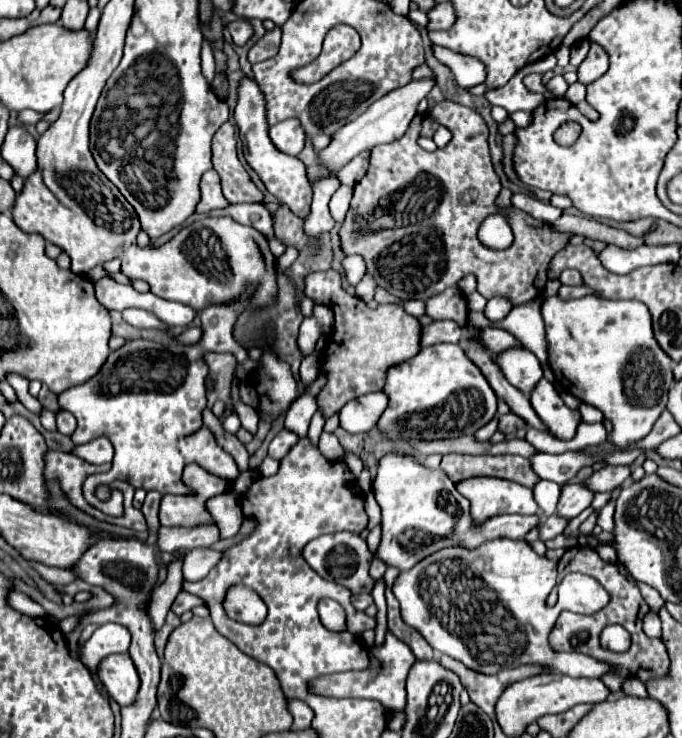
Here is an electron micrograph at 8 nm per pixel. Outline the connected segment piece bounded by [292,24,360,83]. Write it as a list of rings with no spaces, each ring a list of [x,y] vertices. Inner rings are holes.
[[[340,24],[328,31],[324,39],[324,51],[312,63],[292,72],[299,83],[314,83],[322,79],[330,69],[350,59],[360,49],[360,36],[348,25]]]

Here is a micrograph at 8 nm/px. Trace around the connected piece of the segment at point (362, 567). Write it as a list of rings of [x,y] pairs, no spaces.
[[[340,531],[340,533],[328,533],[312,539],[304,549],[302,549],[304,561],[326,581],[334,581],[338,585],[348,587],[354,595],[372,591],[374,581],[368,575],[370,561],[374,559],[364,537],[362,535],[352,535],[352,531]]]

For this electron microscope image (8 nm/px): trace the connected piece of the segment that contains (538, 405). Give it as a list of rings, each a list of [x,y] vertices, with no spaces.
[[[544,377],[530,395],[530,403],[548,431],[558,439],[572,439],[576,425],[580,423],[580,413],[564,405],[562,397],[556,393],[554,385]]]

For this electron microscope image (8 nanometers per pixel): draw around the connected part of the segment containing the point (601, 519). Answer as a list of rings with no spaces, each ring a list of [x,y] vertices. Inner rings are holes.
[[[612,502],[606,504],[603,509],[600,510],[597,525],[599,525],[603,531],[610,532],[614,529],[614,512],[615,504]]]

